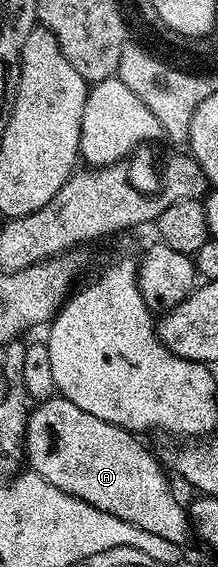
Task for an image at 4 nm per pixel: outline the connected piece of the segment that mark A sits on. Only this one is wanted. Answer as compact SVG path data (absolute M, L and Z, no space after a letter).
M57 394L48 400L42 400L29 413L27 430L25 431L25 454L27 464L32 471L39 473L51 486L103 510L107 514L115 514L115 518L123 518L123 522L131 522L139 526L139 530L147 530L147 534L159 534L167 542L185 546L189 536L191 540L191 516L179 501L173 497L169 489L169 480L165 477L166 469L149 453L140 435L128 432L126 428L115 426L111 422L103 422L103 418L95 418L95 414L87 414L87 410L79 410L75 402Z

